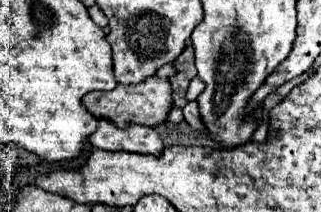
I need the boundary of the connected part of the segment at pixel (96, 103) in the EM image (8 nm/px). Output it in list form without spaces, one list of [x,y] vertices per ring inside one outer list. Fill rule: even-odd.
[[[154,75],[152,79],[144,79],[144,83],[118,83],[112,91],[90,91],[88,95],[84,95],[82,103],[94,117],[106,117],[114,121],[118,127],[124,127],[128,121],[152,127],[156,123],[164,123],[164,117],[172,107],[172,89],[168,79],[160,79]]]

